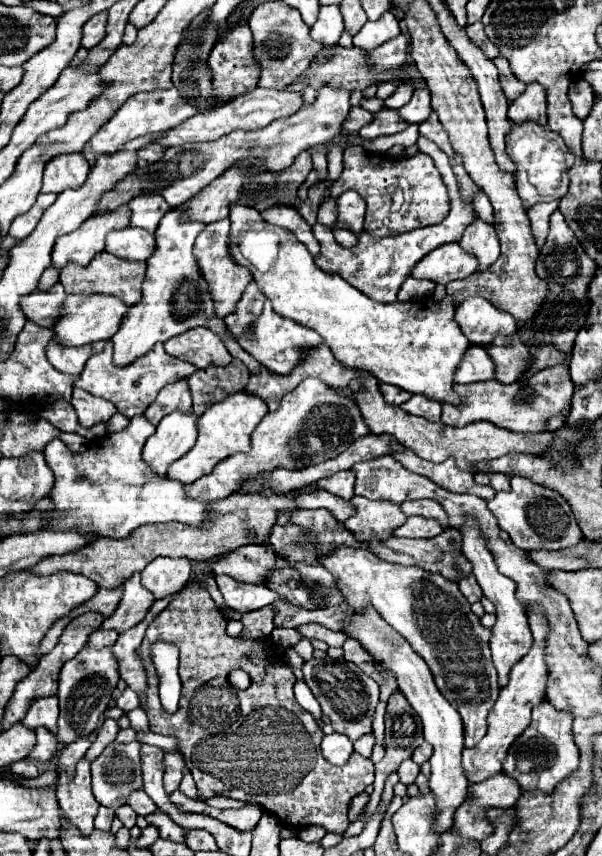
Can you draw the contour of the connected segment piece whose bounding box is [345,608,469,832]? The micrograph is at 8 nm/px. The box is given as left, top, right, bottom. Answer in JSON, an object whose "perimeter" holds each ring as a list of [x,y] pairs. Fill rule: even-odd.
{"perimeter":[[[363,608],[363,610],[351,610],[345,614],[345,634],[349,638],[355,638],[361,642],[361,646],[371,652],[375,662],[379,662],[383,668],[395,674],[399,692],[407,698],[411,708],[419,714],[423,722],[423,736],[425,740],[433,746],[433,756],[429,760],[431,764],[431,778],[429,786],[431,792],[437,798],[437,818],[435,818],[435,830],[445,832],[453,826],[453,814],[463,804],[467,798],[467,788],[469,780],[463,772],[461,766],[461,752],[463,752],[463,724],[459,712],[455,712],[453,704],[449,704],[441,692],[437,690],[431,670],[423,662],[423,658],[409,648],[409,644],[391,628],[385,624],[385,620],[373,610],[373,608]]]}

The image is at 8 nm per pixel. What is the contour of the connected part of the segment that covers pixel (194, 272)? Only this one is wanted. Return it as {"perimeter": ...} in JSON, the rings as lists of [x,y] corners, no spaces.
{"perimeter":[[[185,204],[171,208],[159,222],[159,228],[155,230],[157,248],[153,256],[147,260],[147,276],[143,280],[143,298],[139,304],[131,306],[119,332],[111,338],[113,348],[115,348],[113,360],[117,366],[127,366],[139,356],[147,354],[147,350],[151,350],[157,342],[167,342],[175,334],[183,334],[189,328],[207,326],[223,338],[233,358],[239,358],[249,368],[251,374],[259,374],[261,364],[251,354],[247,354],[237,344],[237,340],[231,340],[225,336],[225,322],[213,312],[215,308],[213,308],[213,300],[209,294],[209,284],[203,278],[201,270],[197,268],[197,260],[193,254],[193,242],[207,224],[183,220],[185,212],[187,212]]]}

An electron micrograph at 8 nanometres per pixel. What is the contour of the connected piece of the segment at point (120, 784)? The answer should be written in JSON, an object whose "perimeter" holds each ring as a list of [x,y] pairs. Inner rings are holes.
{"perimeter":[[[113,742],[109,744],[101,756],[97,756],[91,762],[91,776],[93,776],[93,794],[101,806],[117,810],[119,806],[125,804],[131,792],[143,788],[143,776],[141,776],[141,744],[139,742],[129,742],[129,744],[119,744]]]}

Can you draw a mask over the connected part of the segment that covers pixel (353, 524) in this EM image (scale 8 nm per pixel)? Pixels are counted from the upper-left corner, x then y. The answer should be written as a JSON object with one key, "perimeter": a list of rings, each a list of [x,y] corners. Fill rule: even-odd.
{"perimeter":[[[353,496],[351,504],[355,506],[355,514],[345,520],[345,528],[357,536],[357,540],[379,538],[385,540],[393,534],[397,526],[401,526],[407,516],[399,504],[389,504],[389,500],[367,500],[365,496]]]}

